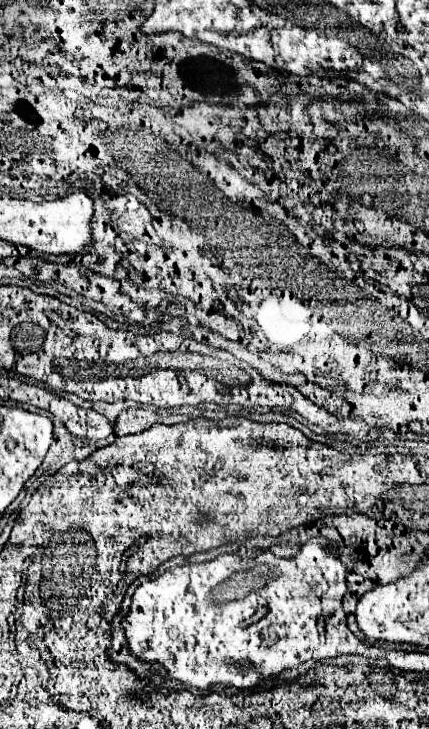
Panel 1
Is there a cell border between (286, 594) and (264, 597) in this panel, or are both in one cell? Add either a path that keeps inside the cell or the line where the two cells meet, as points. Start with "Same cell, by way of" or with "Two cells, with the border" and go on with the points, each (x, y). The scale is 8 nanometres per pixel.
Same cell, by way of (277, 586)

